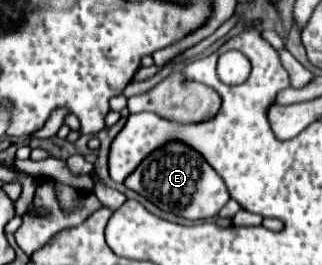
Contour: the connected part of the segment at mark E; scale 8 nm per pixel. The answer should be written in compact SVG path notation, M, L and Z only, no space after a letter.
M170 143L146 157L138 169L126 177L124 185L152 201L158 209L170 211L190 221L210 219L228 203L230 195L220 175L192 149L182 143Z

